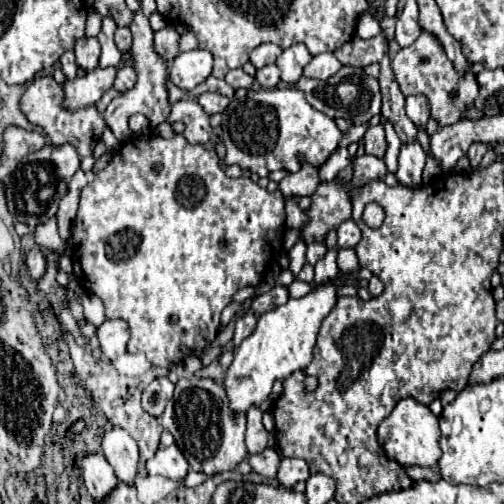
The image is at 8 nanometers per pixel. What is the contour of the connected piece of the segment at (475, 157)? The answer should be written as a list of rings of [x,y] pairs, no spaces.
[[[474,143],[474,145],[468,149],[468,159],[470,159],[470,167],[472,167],[472,169],[478,169],[480,159],[484,157],[486,149],[488,149],[488,147],[482,145],[482,143]]]

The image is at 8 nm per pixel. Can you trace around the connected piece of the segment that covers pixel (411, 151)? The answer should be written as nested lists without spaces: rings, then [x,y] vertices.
[[[420,143],[402,145],[398,155],[398,171],[396,171],[398,183],[404,187],[420,187],[424,163],[426,163],[426,153],[420,147]]]

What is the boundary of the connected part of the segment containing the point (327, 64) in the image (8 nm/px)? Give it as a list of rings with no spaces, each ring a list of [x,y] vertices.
[[[320,53],[312,57],[312,61],[304,67],[304,77],[308,79],[328,79],[340,71],[342,63],[336,59],[334,53]]]

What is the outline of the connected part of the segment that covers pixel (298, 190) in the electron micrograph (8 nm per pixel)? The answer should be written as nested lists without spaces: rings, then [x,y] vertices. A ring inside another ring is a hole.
[[[304,163],[302,169],[298,173],[292,173],[292,175],[286,175],[282,181],[280,181],[280,191],[284,195],[284,199],[288,198],[288,195],[298,195],[298,197],[310,197],[316,187],[320,185],[320,179],[318,179],[318,169]]]

